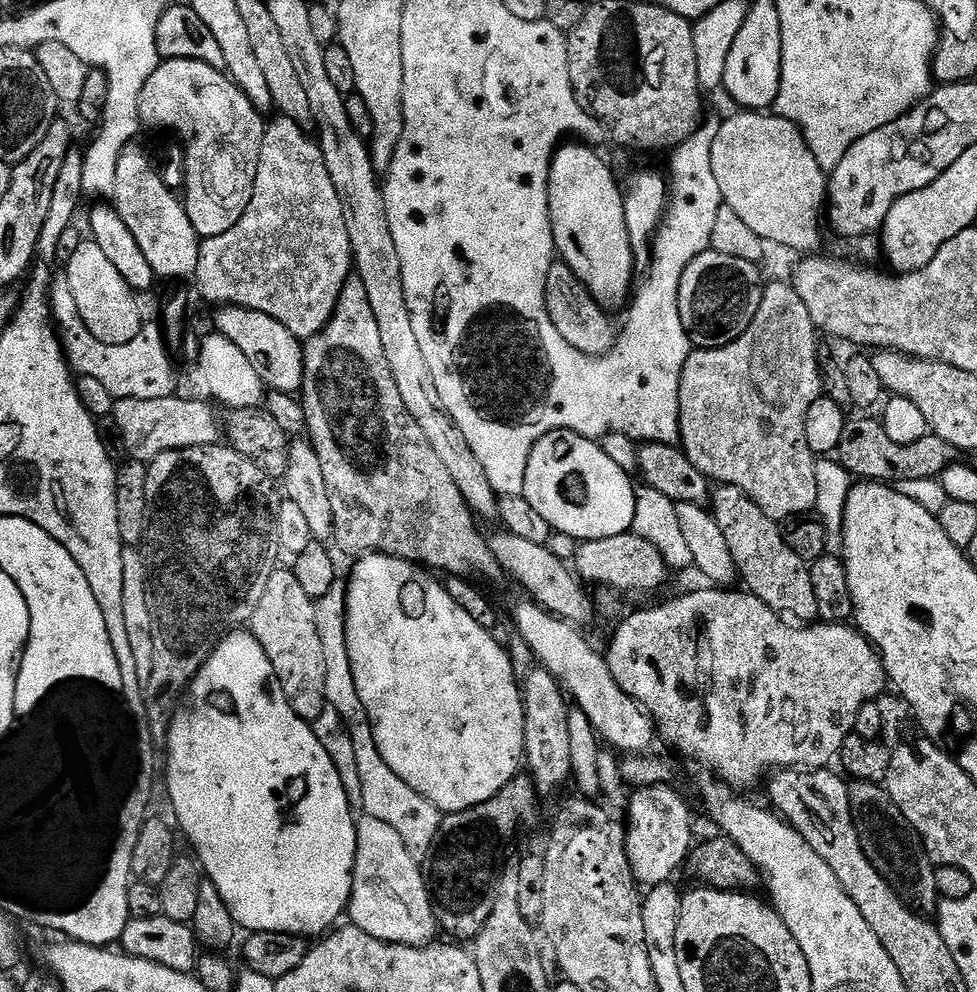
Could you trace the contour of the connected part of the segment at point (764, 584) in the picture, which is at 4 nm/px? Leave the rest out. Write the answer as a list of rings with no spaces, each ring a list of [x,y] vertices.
[[[729,484],[711,489],[710,511],[726,538],[726,546],[730,546],[739,579],[744,579],[743,587],[776,612],[785,617],[793,616],[788,617],[793,621],[815,621],[814,590],[810,586],[805,557],[787,545],[781,525],[770,519],[749,496],[742,494],[742,490]]]

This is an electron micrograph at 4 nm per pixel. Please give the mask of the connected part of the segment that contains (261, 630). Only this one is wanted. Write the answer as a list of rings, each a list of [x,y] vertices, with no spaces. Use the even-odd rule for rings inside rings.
[[[277,567],[268,576],[266,590],[262,590],[262,599],[254,610],[250,621],[252,637],[259,642],[262,650],[266,650],[266,658],[270,658],[270,666],[274,666],[274,674],[298,718],[315,722],[318,714],[328,707],[326,698],[326,654],[322,654],[322,638],[318,638],[318,622],[316,621],[316,605],[302,590],[295,571]]]

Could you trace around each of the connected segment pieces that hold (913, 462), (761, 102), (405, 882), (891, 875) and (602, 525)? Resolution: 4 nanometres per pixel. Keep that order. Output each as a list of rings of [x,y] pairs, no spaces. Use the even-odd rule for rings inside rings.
[[[849,419],[844,425],[834,456],[848,471],[849,477],[863,478],[868,482],[908,482],[910,478],[931,480],[939,477],[943,470],[953,463],[954,450],[944,440],[931,434],[909,444],[894,442],[894,438],[886,434],[879,419]]]
[[[756,10],[749,11],[745,16],[734,42],[730,46],[730,54],[726,58],[724,70],[723,91],[728,91],[730,99],[744,110],[768,110],[775,105],[780,89],[780,19],[775,10],[756,13]]]
[[[361,815],[356,821],[356,861],[352,871],[352,896],[348,899],[346,913],[351,927],[362,930],[382,942],[405,944],[415,948],[425,947],[437,939],[438,925],[428,895],[428,883],[424,880],[421,865],[406,850],[406,842],[387,822],[373,816]]]
[[[852,780],[848,784],[848,797],[852,807],[852,819],[856,822],[856,833],[860,835],[860,845],[866,858],[874,866],[874,870],[878,870],[878,874],[882,874],[884,881],[900,895],[900,899],[905,904],[921,914],[935,913],[938,903],[936,868],[928,859],[928,854],[924,851],[916,833],[906,822],[902,810],[898,810],[898,806],[890,798],[887,787],[871,784],[865,780]]]
[[[549,432],[532,448],[524,475],[524,497],[546,518],[546,522],[557,532],[569,535],[574,541],[614,538],[629,531],[634,520],[636,488],[633,477],[622,470],[600,448],[595,439],[579,436],[576,432]]]

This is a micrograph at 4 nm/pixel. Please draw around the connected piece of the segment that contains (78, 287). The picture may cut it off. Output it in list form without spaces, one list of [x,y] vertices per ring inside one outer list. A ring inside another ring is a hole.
[[[91,238],[85,240],[85,244],[80,244],[73,250],[72,257],[68,260],[66,279],[70,286],[70,294],[74,294],[74,306],[78,306],[78,314],[82,318],[82,322],[90,330],[90,334],[94,334],[94,338],[98,338],[98,342],[103,344],[130,342],[140,333],[140,329],[146,323],[145,317],[140,317],[140,304],[136,301],[137,293],[129,287],[126,280],[119,274],[118,269],[106,258],[101,247],[96,245]]]

